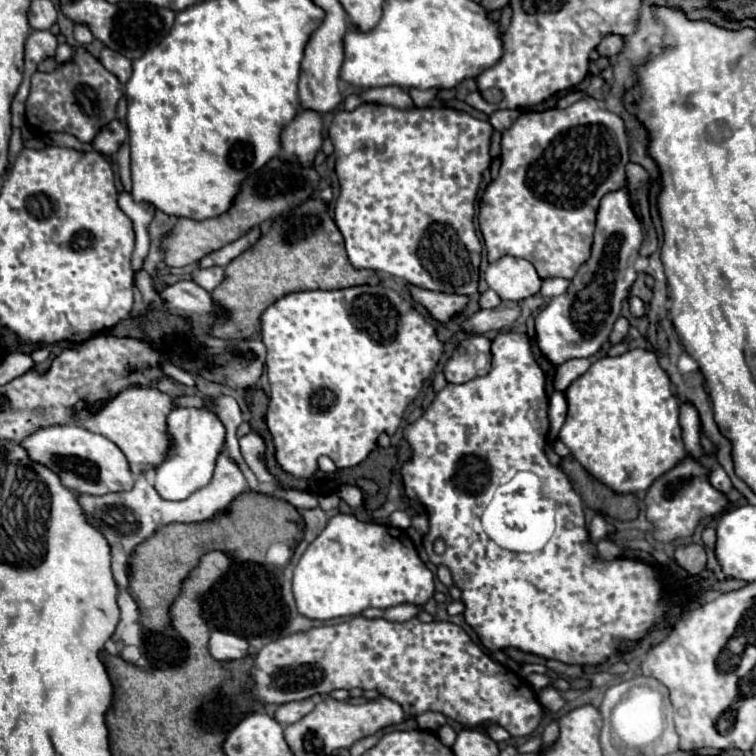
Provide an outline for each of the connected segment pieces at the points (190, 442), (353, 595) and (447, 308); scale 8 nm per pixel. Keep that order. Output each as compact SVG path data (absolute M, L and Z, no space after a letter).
M174 408L168 416L168 432L172 434L172 448L168 458L156 468L154 488L158 490L160 498L180 502L212 480L216 458L226 440L226 430L212 412L198 408Z
M336 514L328 520L326 528L318 534L318 538L306 548L300 562L294 568L292 580L294 598L298 604L298 612L306 618L314 620L332 620L340 616L356 616L366 608L392 608L396 604L426 604L426 600L434 594L434 576L420 560L410 536L404 530L394 526L386 528L374 522L360 522L352 514Z
M408 286L410 294L416 302L420 302L436 320L440 322L448 322L452 320L456 314L460 314L466 304L470 302L468 296L460 296L460 294L444 294L444 292L430 292L430 290L422 290L422 288L414 288Z

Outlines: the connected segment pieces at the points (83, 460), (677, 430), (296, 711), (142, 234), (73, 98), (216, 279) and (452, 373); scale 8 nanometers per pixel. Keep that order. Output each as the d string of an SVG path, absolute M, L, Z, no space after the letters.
M78 424L40 428L30 438L26 438L22 446L28 450L28 456L32 460L52 468L62 478L62 484L66 488L78 490L80 494L104 496L110 492L126 492L134 486L134 474L130 472L130 464L122 450L108 438L102 438L102 434L82 430Z
M634 348L620 356L602 356L592 362L586 374L570 384L566 390L568 414L558 438L570 448L572 456L600 482L618 494L648 490L666 470L672 470L686 458L682 428L680 428L680 400L672 390L666 370L660 368L658 358L650 350Z
M304 698L302 702L288 702L284 706L278 708L276 712L276 722L280 724L292 724L292 722L298 722L300 718L304 718L310 710L314 710L316 702L314 698Z
M122 192L118 196L118 204L120 204L122 212L132 220L132 226L134 226L134 232L136 232L136 250L134 250L134 256L132 256L132 268L138 270L138 268L142 268L142 260L148 254L148 246L150 246L148 226L154 218L156 208L148 202L134 202L128 192Z
M76 48L74 60L68 64L62 64L58 70L54 72L36 72L32 76L32 86L30 86L30 96L26 100L26 120L28 126L38 130L38 132L66 132L76 136L80 142L92 142L98 134L98 130L102 130L102 126L106 126L108 122L114 120L116 116L116 104L122 96L122 84L118 82L118 78L108 72L92 54L88 54L84 48Z
M198 268L194 272L194 282L212 292L224 282L224 268Z
M474 336L462 340L460 346L452 352L444 368L444 376L452 384L464 384L478 376L488 374L490 370L490 340L484 336Z

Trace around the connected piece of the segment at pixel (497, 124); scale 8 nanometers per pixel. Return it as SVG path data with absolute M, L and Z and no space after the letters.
M496 110L494 114L490 114L490 124L494 126L494 130L502 132L506 128L510 128L510 124L520 116L520 110Z

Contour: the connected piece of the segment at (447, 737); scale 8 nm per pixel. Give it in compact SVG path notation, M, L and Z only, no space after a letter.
M444 724L442 728L438 728L438 730L436 730L436 736L440 738L440 742L442 742L442 744L452 746L452 744L454 744L454 740L456 740L456 730L454 730L452 726Z

